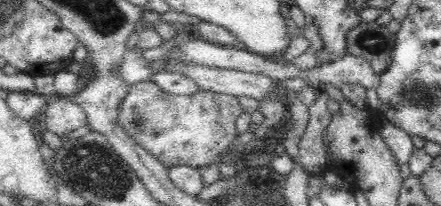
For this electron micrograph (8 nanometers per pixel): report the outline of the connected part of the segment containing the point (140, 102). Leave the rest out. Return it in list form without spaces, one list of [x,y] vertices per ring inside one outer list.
[[[149,79],[129,86],[119,106],[121,127],[164,166],[187,165],[196,169],[212,165],[236,138],[236,118],[243,108],[235,96],[198,89],[192,95],[163,92]]]

